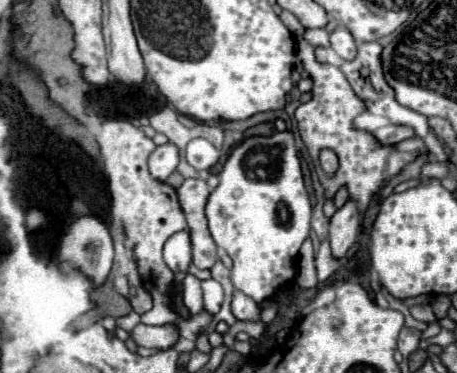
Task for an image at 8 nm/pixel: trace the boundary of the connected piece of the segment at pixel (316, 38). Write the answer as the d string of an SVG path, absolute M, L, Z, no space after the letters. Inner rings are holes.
M306 29L304 31L304 39L314 45L314 47L322 47L324 41L328 41L328 31L326 29Z

